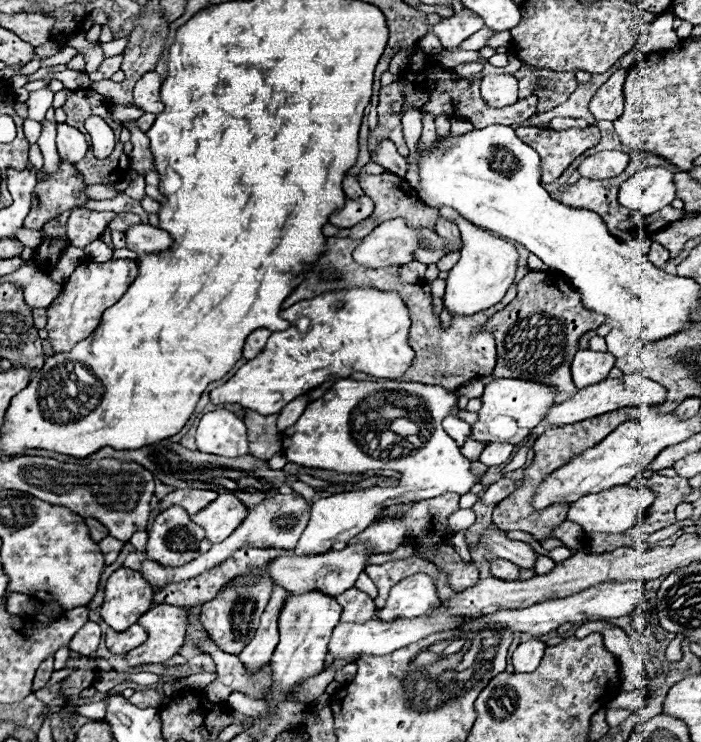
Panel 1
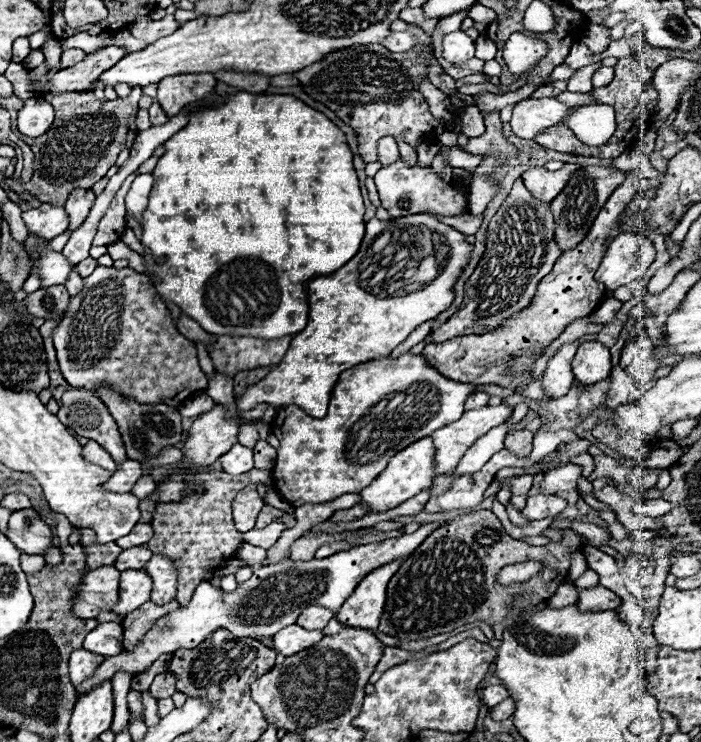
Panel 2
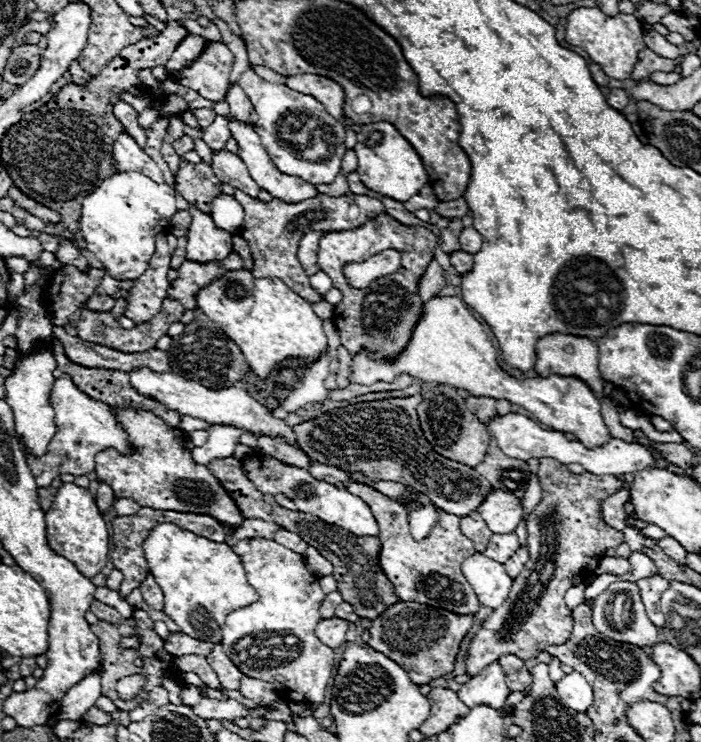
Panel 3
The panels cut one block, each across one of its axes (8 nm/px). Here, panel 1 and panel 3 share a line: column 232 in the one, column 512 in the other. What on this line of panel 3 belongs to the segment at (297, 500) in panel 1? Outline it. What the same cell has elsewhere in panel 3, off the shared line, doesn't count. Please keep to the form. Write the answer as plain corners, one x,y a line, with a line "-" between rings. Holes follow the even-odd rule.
516,532
492,534
492,538
490,538
490,542
488,542
488,546
486,546
486,550
482,554
504,564
508,560
508,556
512,556
516,550
518,550
518,536
516,536

